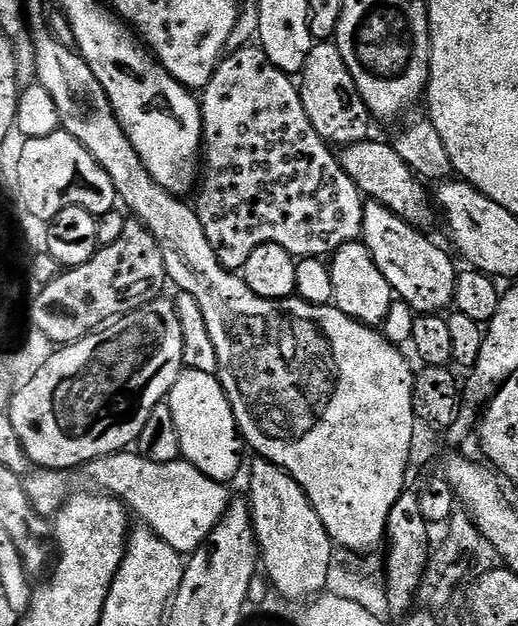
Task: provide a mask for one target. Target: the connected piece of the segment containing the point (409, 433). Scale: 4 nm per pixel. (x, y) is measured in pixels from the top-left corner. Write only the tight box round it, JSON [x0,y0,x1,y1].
[33,31,417,552]

